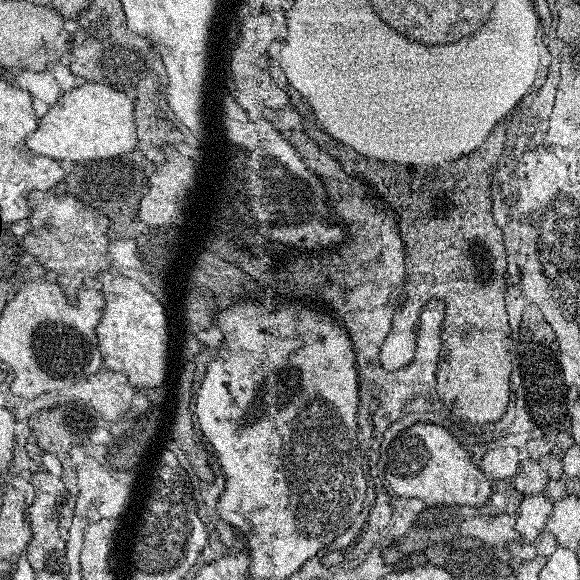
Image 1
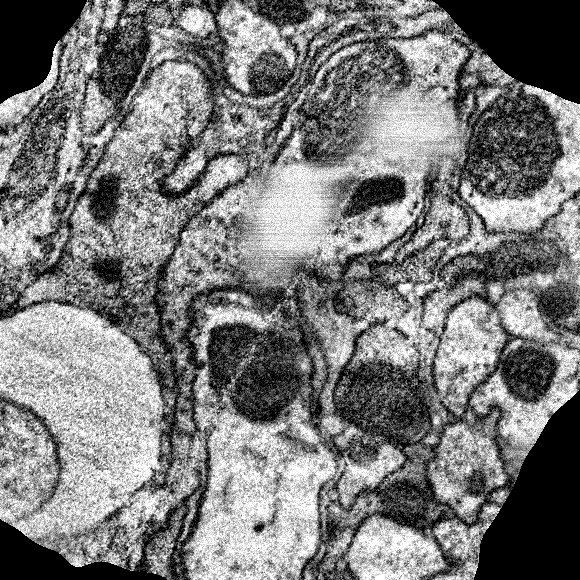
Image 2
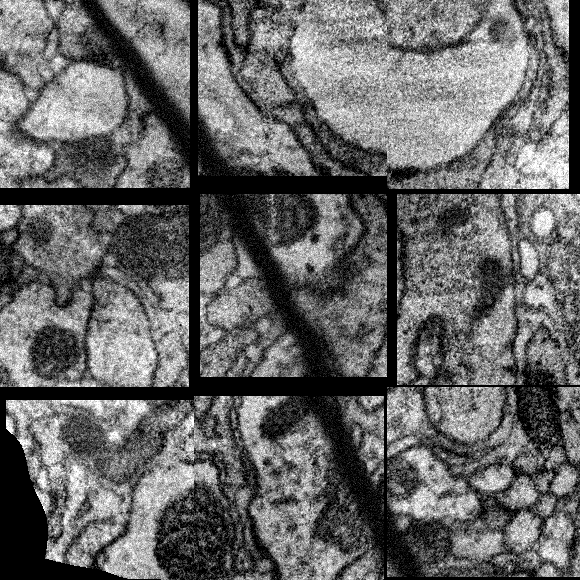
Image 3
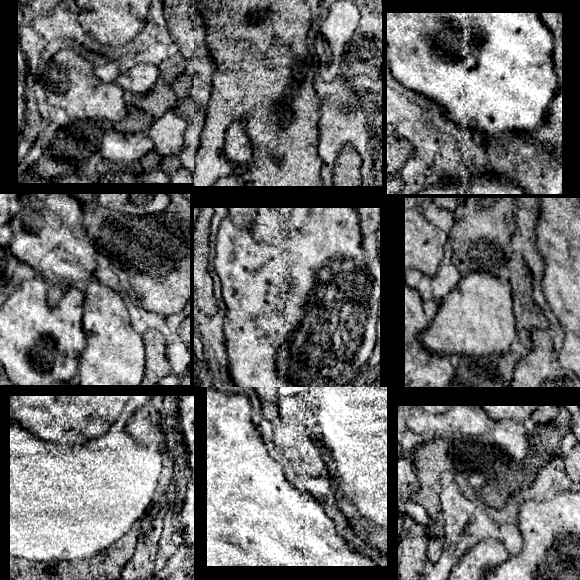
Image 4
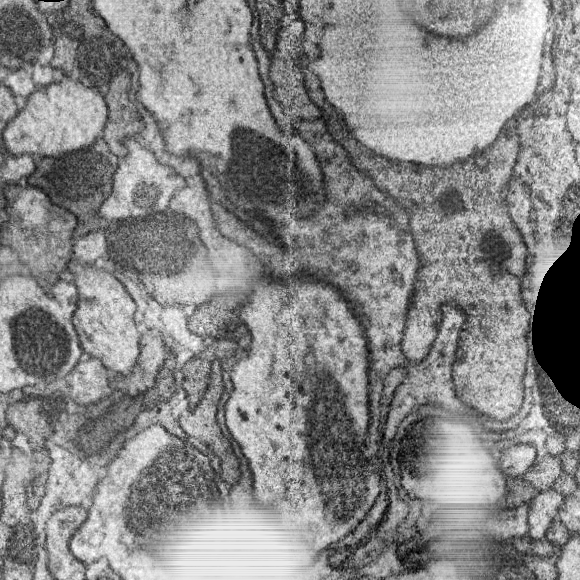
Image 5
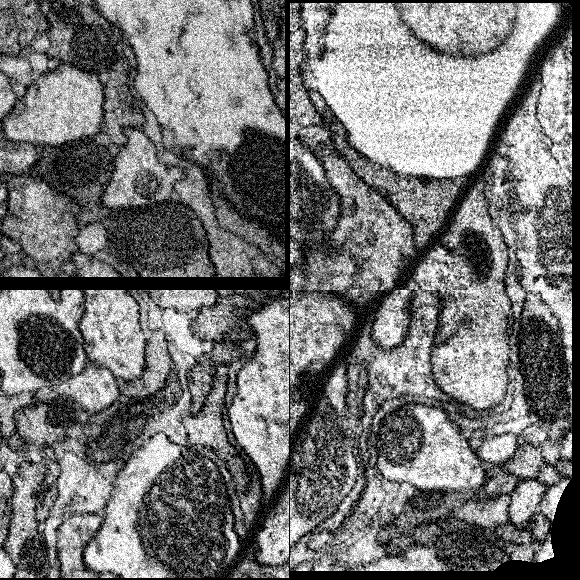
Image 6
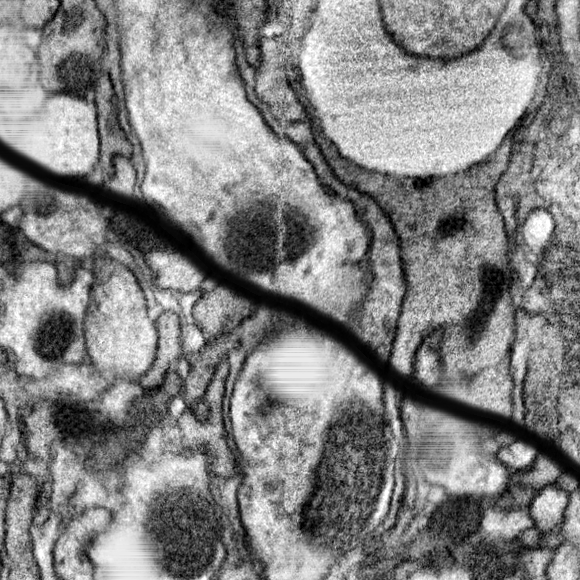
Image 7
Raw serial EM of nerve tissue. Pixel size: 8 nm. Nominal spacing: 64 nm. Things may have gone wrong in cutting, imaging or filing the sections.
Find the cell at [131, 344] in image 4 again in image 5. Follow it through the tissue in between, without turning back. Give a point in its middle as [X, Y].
[104, 323]

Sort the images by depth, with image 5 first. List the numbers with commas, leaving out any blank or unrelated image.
5, 6, 1, 2, 3, 7, 4

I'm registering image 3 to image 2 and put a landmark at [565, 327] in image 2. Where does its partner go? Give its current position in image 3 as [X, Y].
[57, 410]

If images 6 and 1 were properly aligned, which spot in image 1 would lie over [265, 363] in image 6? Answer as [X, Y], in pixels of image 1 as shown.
[232, 354]

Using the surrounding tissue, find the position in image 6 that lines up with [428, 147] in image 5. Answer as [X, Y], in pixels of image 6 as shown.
[435, 158]

